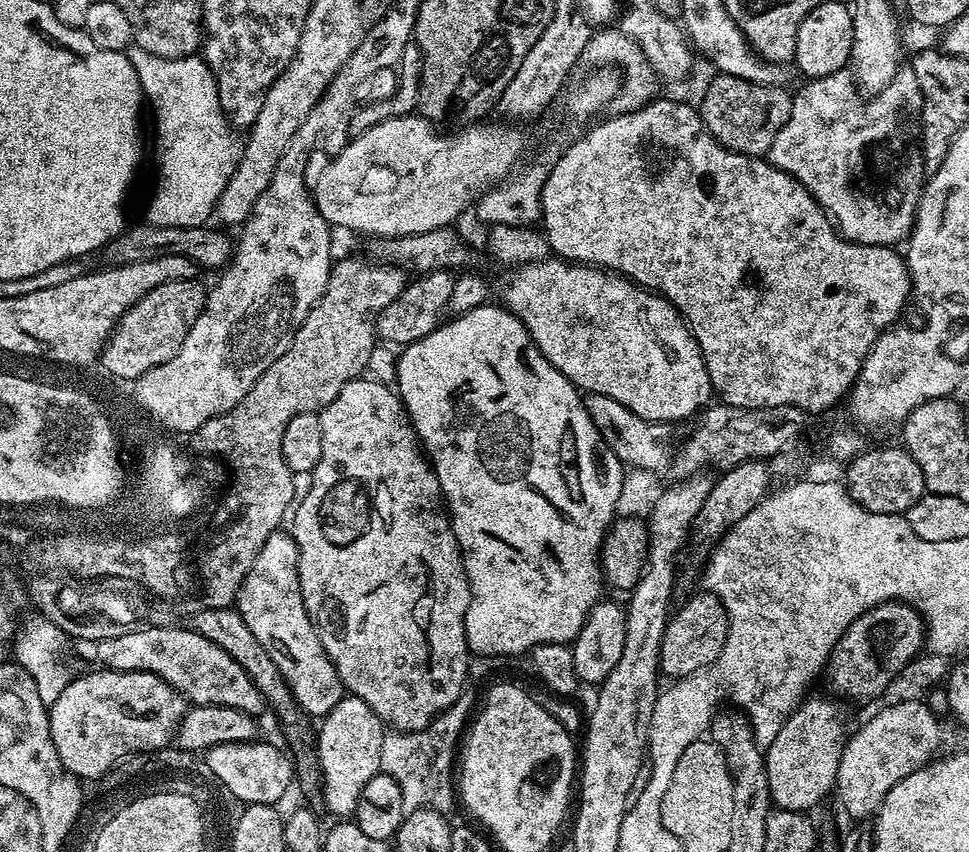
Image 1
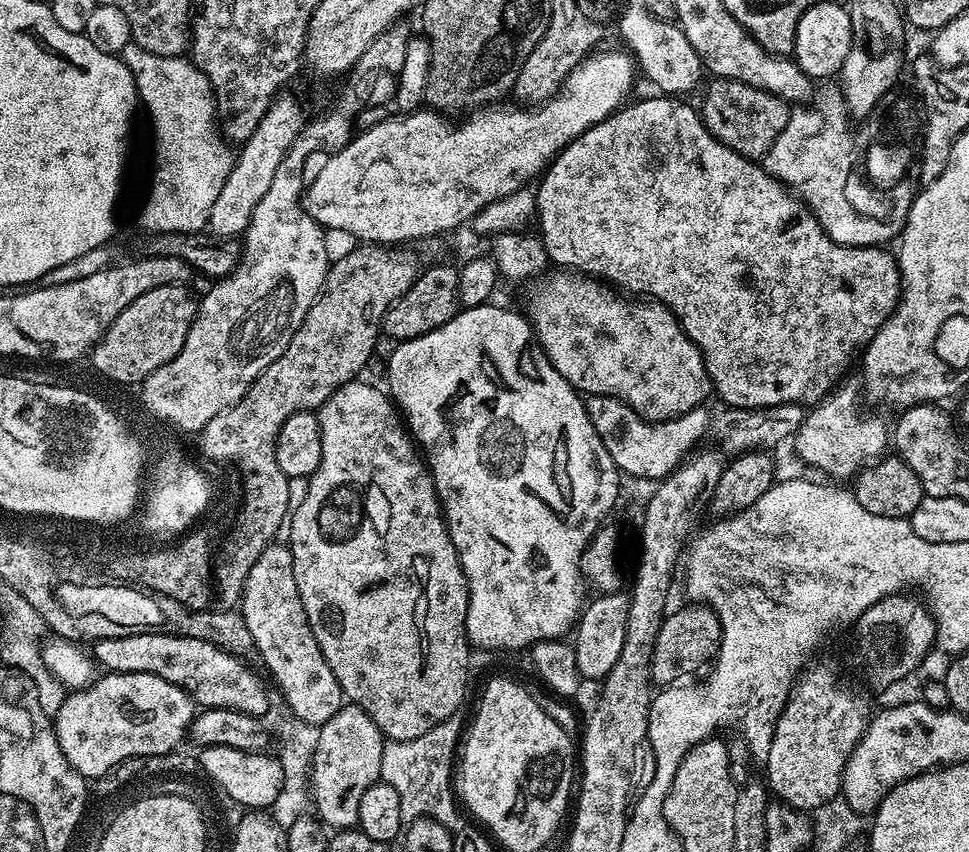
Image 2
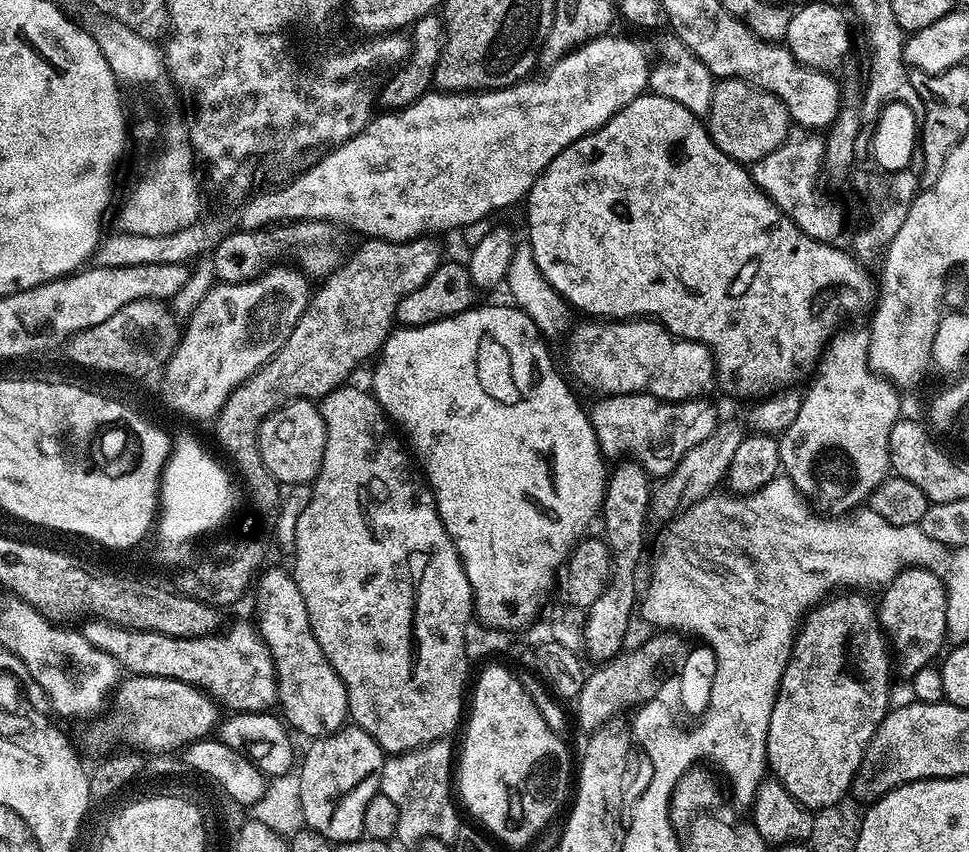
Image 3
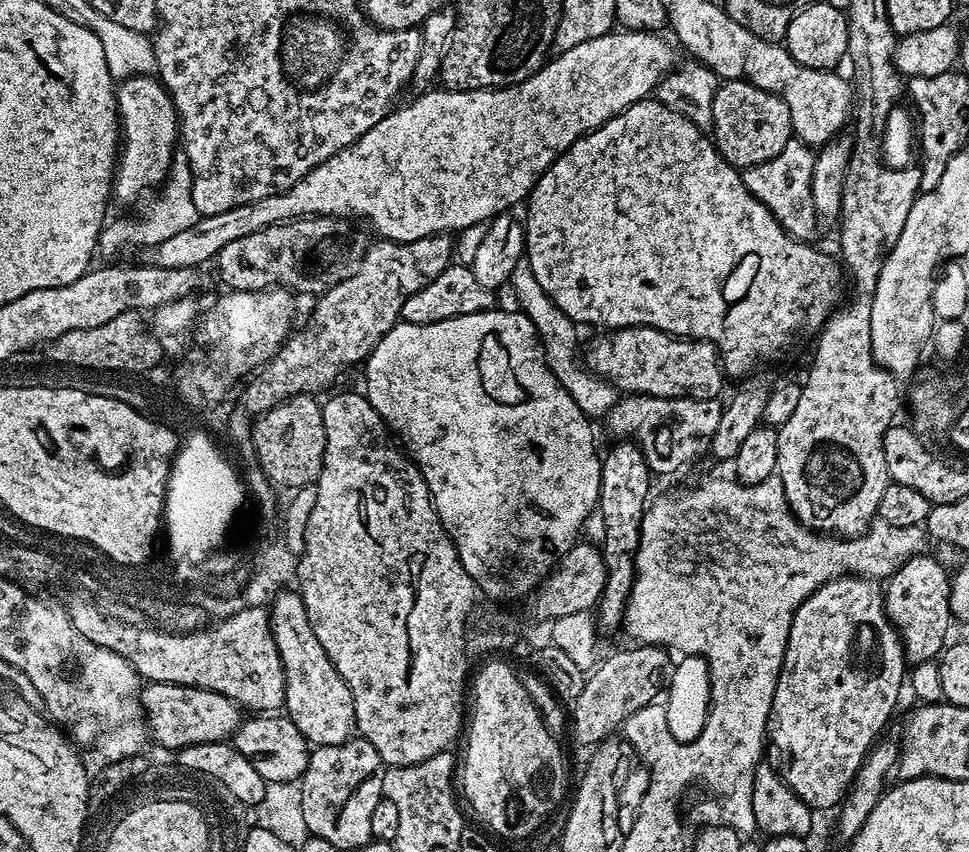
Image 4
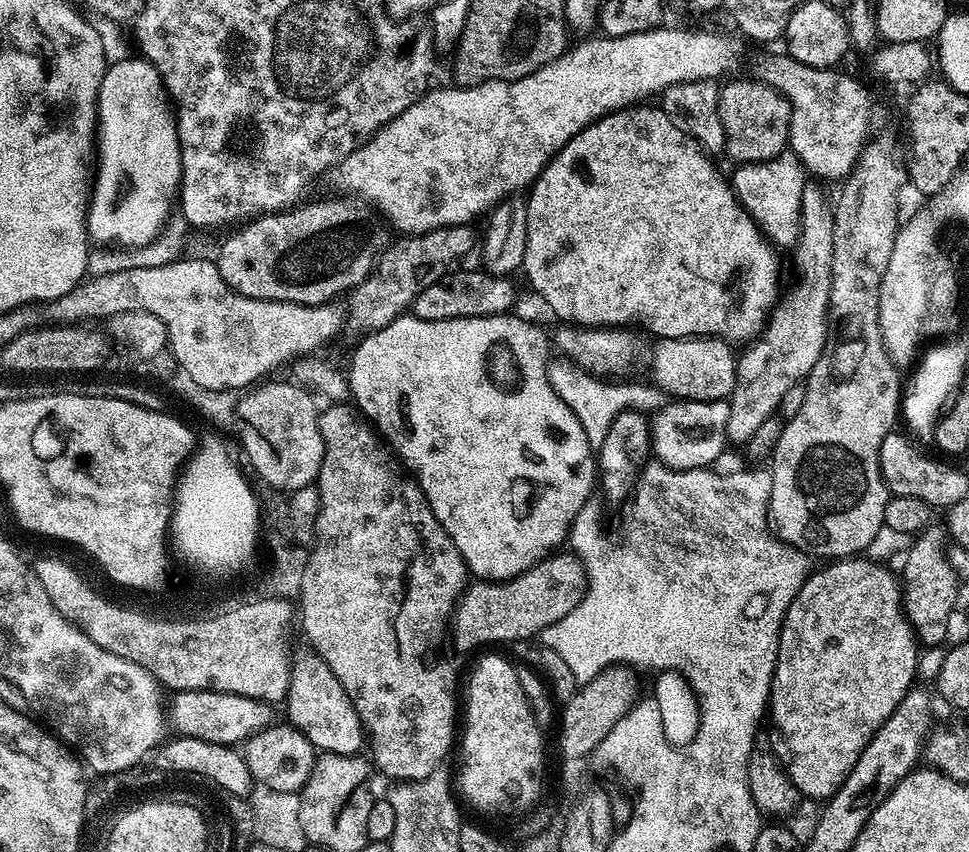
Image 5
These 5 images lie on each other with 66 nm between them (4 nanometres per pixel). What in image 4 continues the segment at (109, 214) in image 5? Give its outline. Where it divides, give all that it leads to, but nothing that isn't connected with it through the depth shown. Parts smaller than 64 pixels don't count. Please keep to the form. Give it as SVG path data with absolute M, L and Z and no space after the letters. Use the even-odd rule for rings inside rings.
M152 74L121 79L116 88L116 110L120 114L122 147L118 152L118 163L114 173L114 196L124 204L132 204L151 184L156 186L161 183L168 165L172 163L172 147L175 144L177 147L178 144L178 117L167 88Z

